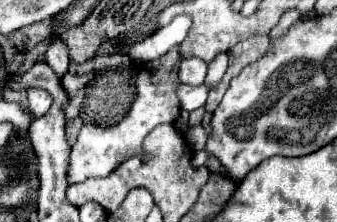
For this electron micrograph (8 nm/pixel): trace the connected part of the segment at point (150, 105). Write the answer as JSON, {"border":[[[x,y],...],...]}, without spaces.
{"border":[[[172,48],[162,58],[142,64],[138,74],[138,96],[134,98],[134,104],[130,106],[130,112],[126,112],[126,120],[122,124],[114,124],[114,128],[94,128],[94,124],[84,124],[80,130],[80,136],[76,138],[72,152],[70,152],[70,164],[68,164],[68,184],[82,182],[90,176],[108,176],[128,158],[142,158],[142,162],[150,162],[150,156],[142,150],[142,142],[148,136],[150,130],[154,130],[162,122],[174,122],[180,112],[180,100],[176,96],[178,86],[178,66],[180,66],[178,48]]]}

